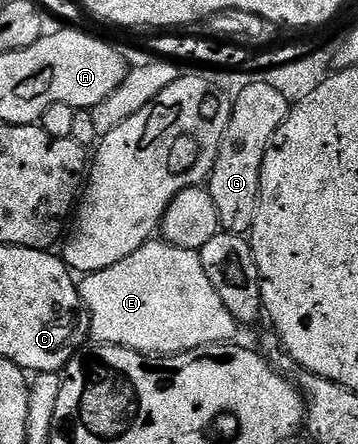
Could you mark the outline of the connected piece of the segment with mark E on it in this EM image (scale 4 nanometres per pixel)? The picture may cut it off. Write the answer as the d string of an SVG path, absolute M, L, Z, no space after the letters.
M150 239L139 251L131 251L127 259L119 259L115 267L84 274L79 288L81 302L89 310L89 336L99 345L118 345L155 357L170 357L208 345L224 345L239 332L237 320L223 307L211 279L207 279L207 271L203 271L200 252L171 245L164 239Z

